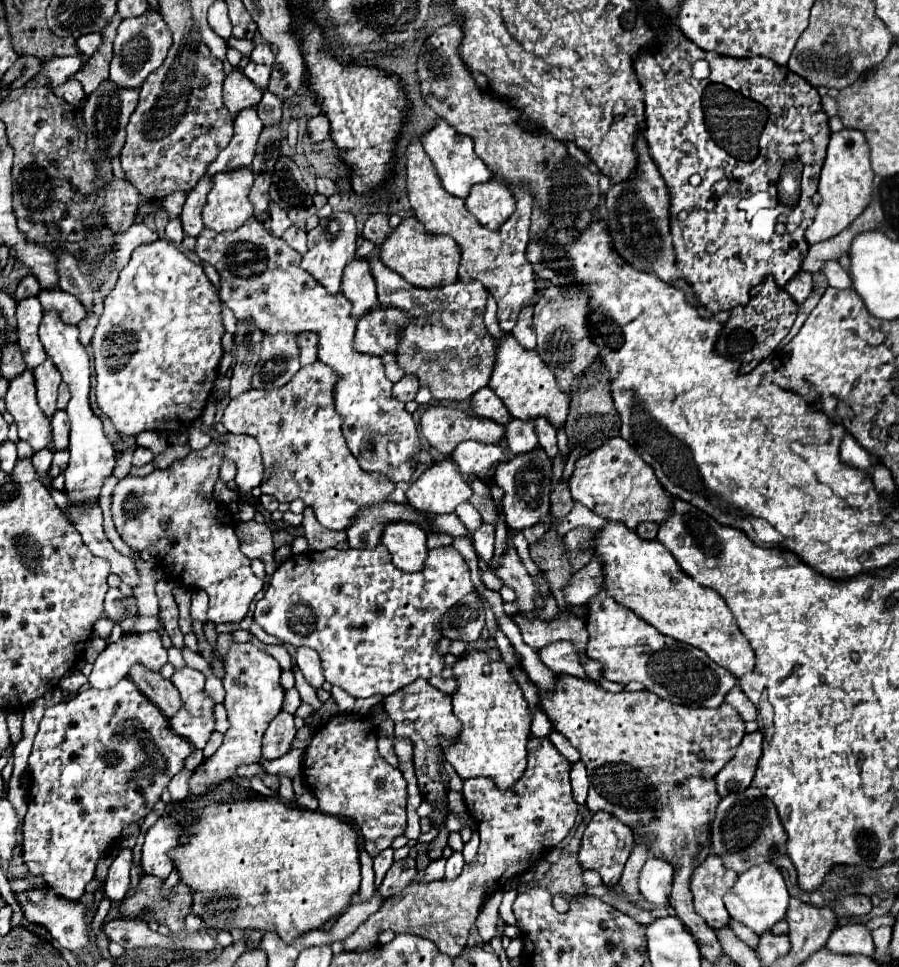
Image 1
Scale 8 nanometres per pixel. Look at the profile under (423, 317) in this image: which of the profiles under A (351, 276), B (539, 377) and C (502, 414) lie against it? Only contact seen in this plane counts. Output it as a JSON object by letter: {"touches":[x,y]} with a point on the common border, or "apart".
{"A":{"touches":[372,279]},"B":{"touches":[494,363]},"C":{"touches":[479,390]}}

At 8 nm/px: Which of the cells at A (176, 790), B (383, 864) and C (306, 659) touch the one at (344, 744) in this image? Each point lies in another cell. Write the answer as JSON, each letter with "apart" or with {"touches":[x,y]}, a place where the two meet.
{"A":"apart","B":{"touches":[382,851]},"C":"apart"}

